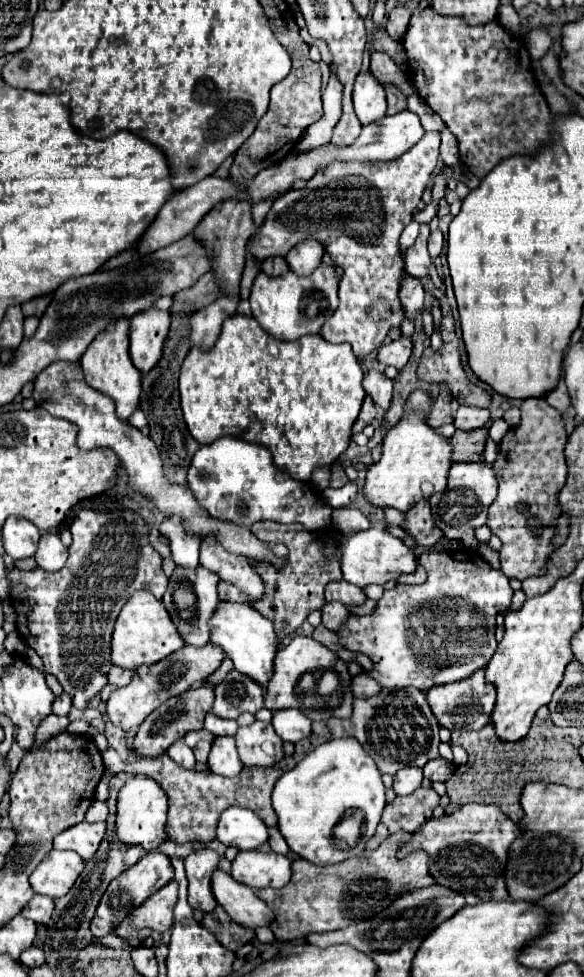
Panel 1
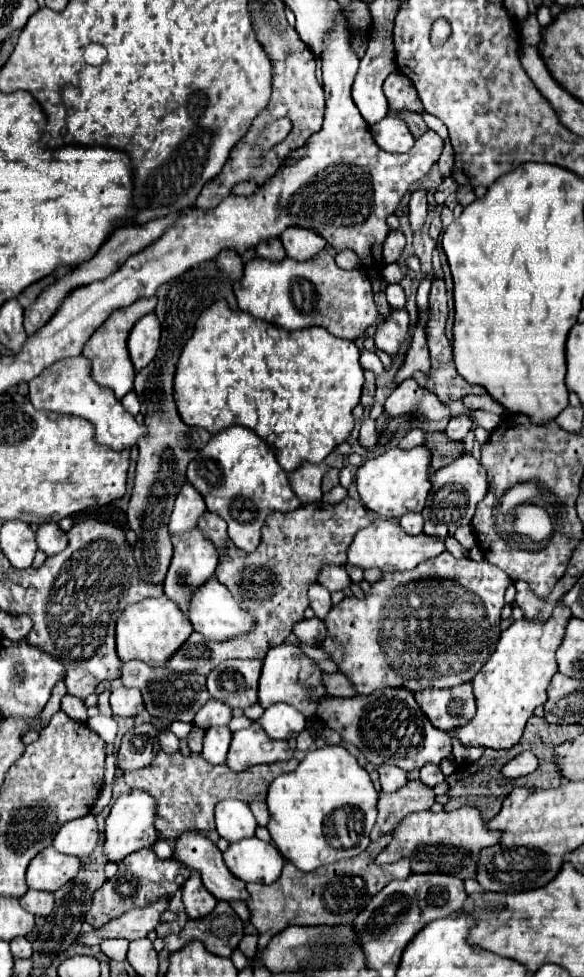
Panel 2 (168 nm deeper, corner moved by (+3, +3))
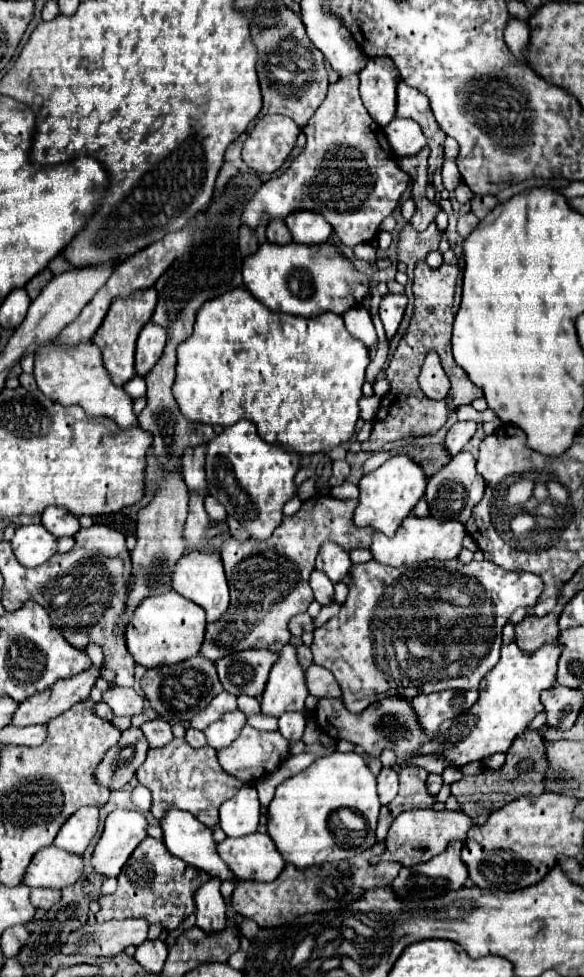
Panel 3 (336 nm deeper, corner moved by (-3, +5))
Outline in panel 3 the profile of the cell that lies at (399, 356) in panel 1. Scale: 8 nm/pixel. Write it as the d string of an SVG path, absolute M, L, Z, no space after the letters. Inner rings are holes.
M387 293L381 297L381 303L379 303L379 315L381 315L381 321L385 325L385 333L387 333L387 339L391 339L403 319L403 311L405 311L405 305L407 305L407 295L395 295L395 293Z

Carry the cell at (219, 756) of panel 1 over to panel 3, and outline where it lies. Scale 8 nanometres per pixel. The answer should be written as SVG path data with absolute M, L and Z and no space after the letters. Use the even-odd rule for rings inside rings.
M237 709L235 713L227 713L227 717L221 717L219 721L211 723L203 733L205 733L209 745L219 751L219 749L229 747L237 739L237 735L245 723L247 723L247 717Z

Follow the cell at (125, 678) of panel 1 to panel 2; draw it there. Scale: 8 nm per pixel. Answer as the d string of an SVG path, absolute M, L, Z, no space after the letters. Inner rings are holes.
M129 661L121 667L121 681L125 687L137 687L143 693L145 709L159 721L171 723L175 719L191 723L195 713L209 701L205 677L197 673L173 673L167 667L149 667L143 661Z

